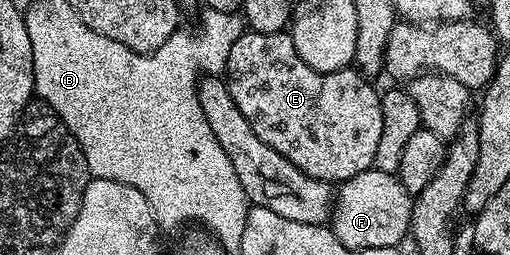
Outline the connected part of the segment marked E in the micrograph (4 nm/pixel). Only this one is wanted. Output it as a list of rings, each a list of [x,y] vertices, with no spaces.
[[[247,29],[244,30],[241,37],[237,37],[237,41],[233,41],[233,45],[229,49],[225,82],[233,101],[237,101],[237,109],[241,109],[245,121],[249,121],[249,125],[253,125],[253,133],[257,133],[257,137],[261,137],[261,141],[265,141],[265,145],[277,149],[277,153],[281,153],[281,157],[293,161],[293,165],[297,165],[297,169],[301,169],[309,177],[324,179],[326,183],[338,185],[349,177],[357,177],[357,173],[372,170],[377,153],[377,144],[381,137],[381,95],[378,90],[375,92],[373,85],[375,83],[366,75],[360,74],[358,70],[346,67],[333,73],[317,73],[317,69],[309,69],[309,65],[305,65],[305,61],[301,61],[301,57],[297,57],[297,49],[293,49],[290,34],[281,31],[257,33]]]

